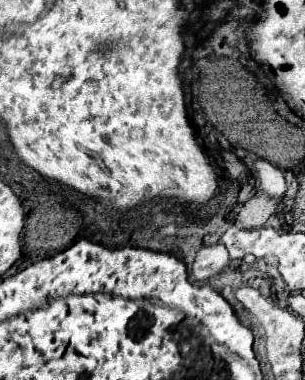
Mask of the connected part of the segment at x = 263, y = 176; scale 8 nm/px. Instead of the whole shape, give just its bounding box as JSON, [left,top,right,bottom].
[255,160,287,198]

